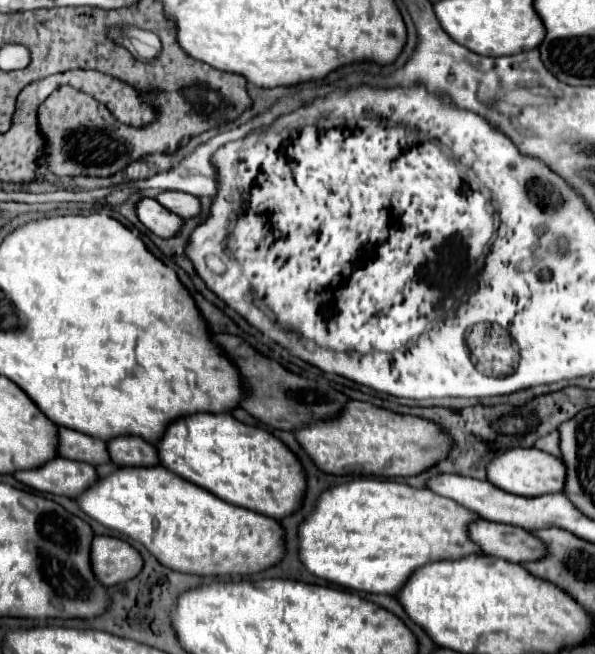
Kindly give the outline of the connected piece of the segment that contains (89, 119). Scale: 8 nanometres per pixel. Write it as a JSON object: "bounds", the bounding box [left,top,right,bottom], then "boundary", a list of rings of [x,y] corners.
{"bounds":[38,87,118,143],"boundary":[[[58,87],[38,109],[38,123],[40,131],[46,137],[46,143],[64,143],[64,139],[72,139],[72,129],[82,129],[82,127],[114,127],[118,121],[114,115],[94,97],[88,93],[82,93],[74,87]]]}

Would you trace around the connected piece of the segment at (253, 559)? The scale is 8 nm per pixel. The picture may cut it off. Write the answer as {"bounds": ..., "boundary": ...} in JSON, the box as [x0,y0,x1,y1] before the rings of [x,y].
{"bounds":[78,465,286,575],"boundary":[[[162,465],[122,467],[84,491],[78,505],[98,523],[140,541],[162,565],[190,575],[254,575],[286,555],[284,527],[266,515],[230,505]]]}

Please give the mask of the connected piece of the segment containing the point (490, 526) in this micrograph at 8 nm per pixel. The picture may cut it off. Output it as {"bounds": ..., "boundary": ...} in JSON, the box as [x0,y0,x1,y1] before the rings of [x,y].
{"bounds":[470,521,546,563],"boundary":[[[476,521],[470,525],[470,537],[486,555],[506,559],[510,563],[532,563],[546,557],[546,545],[530,531],[506,523]]]}

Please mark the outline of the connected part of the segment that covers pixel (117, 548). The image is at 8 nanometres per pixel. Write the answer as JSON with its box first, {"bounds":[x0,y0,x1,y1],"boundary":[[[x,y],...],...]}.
{"bounds":[92,535,142,585],"boundary":[[[96,535],[92,541],[92,567],[100,583],[118,585],[134,579],[142,571],[142,555],[118,537]]]}

